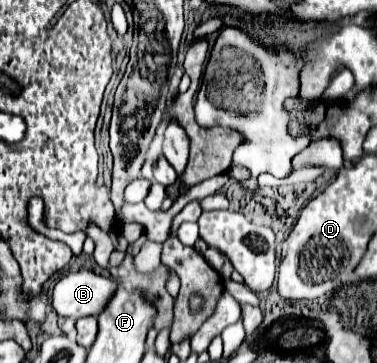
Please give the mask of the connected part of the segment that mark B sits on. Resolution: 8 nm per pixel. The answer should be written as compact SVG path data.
M81 269L61 277L53 289L51 305L61 317L81 319L87 315L99 315L101 309L109 303L109 297L117 291L117 281Z

